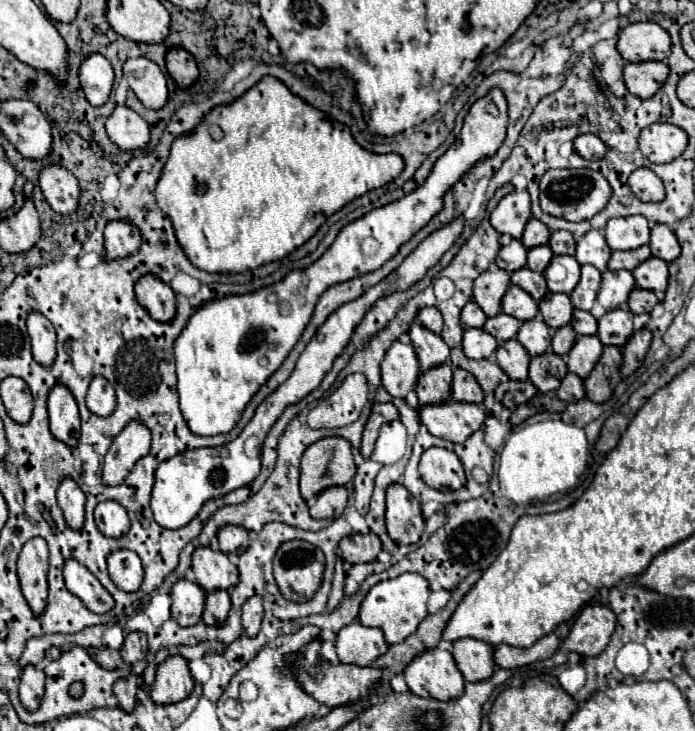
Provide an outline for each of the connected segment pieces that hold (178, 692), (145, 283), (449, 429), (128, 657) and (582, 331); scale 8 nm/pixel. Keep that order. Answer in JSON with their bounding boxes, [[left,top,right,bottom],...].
[[149,655,195,703],[135,275,175,323],[419,399,489,443],[121,633,147,665],[571,311,597,335]]

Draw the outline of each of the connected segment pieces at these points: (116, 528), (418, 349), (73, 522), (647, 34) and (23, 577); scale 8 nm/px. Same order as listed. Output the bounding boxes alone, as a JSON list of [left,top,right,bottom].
[[95,501,129,537],[409,323,449,371],[57,477,85,531],[617,23,671,63],[17,537,49,615]]

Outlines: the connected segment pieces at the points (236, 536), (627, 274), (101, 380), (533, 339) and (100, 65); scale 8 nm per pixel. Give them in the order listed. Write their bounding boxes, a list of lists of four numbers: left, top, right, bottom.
[[217,525,249,555],[597,271,635,311],[87,377,115,417],[517,317,551,355],[79,55,113,107]]

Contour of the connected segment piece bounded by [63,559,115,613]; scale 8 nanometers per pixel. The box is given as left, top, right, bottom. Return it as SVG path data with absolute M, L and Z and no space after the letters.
M69 559L65 563L63 577L65 577L67 589L73 595L77 595L89 611L107 613L115 607L115 601L109 595L109 591L105 591L105 587L99 583L99 579L87 567L77 563L75 559Z

